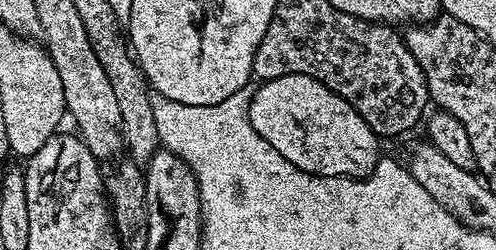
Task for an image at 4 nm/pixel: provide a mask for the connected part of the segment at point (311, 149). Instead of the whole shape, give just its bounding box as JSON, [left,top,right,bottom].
[249,73,380,179]

